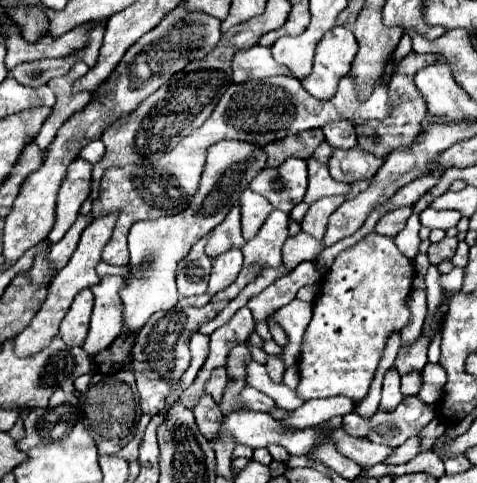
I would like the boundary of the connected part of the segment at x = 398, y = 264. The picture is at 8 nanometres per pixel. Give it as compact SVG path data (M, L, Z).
M376 232L368 234L356 246L336 256L334 264L328 268L322 280L322 294L314 300L314 316L304 334L304 344L298 362L300 382L296 388L300 398L346 396L354 402L366 398L388 338L394 332L400 332L410 322L408 298L412 294L414 274L414 262L396 248L394 238Z

